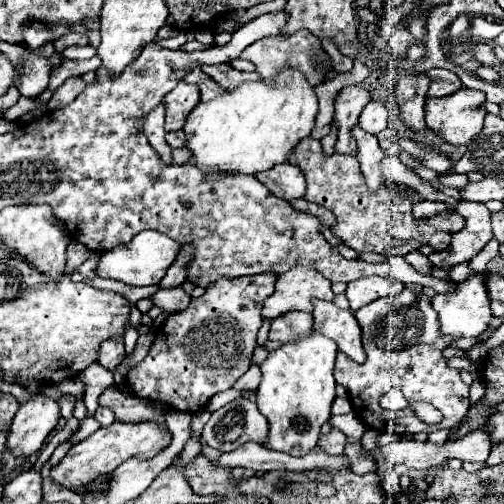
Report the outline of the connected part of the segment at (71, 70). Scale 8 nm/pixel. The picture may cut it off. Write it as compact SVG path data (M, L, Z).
M95 55L87 61L75 61L75 59L63 59L63 63L51 73L51 81L47 85L47 89L57 89L65 83L65 79L71 79L71 77L81 77L83 73L87 71L97 71L101 67L101 59Z

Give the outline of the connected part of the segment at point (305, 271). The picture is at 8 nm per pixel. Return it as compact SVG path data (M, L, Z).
M291 267L277 277L273 295L263 305L263 317L275 319L287 311L313 311L313 299L333 299L331 281L309 267Z

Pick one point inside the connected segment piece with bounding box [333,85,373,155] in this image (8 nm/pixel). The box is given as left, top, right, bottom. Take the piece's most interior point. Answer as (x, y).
(351, 99)

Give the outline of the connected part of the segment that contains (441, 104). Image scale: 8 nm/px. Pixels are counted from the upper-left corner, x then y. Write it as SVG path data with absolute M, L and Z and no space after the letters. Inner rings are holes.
M461 87L457 93L439 99L427 99L425 121L441 133L451 145L467 145L483 127L483 103L487 97L483 91Z

